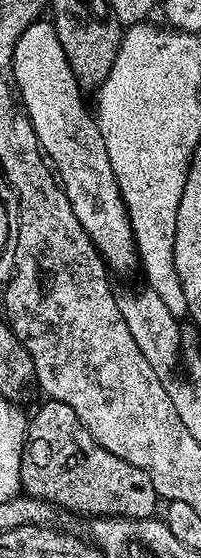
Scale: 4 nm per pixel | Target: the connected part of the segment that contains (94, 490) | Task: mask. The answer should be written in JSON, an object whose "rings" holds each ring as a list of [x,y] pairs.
{"rings":[[[46,400],[27,421],[25,446],[21,456],[21,488],[28,496],[46,501],[58,510],[82,513],[85,519],[126,517],[150,519],[159,509],[159,498],[151,475],[123,459],[111,455],[83,427],[79,415],[67,403]]]}

